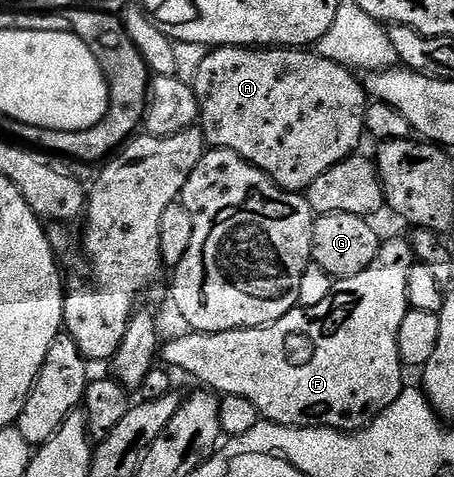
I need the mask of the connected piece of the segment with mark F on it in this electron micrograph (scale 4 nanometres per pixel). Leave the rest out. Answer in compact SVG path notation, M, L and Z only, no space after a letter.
M384 238L373 265L357 277L336 282L321 305L296 307L268 327L246 327L225 333L190 333L162 344L161 359L168 368L176 367L196 379L196 384L220 396L245 397L257 405L266 422L286 427L331 427L335 431L362 431L403 392L405 368L397 349L397 329L405 321L409 269L416 263L410 242Z

